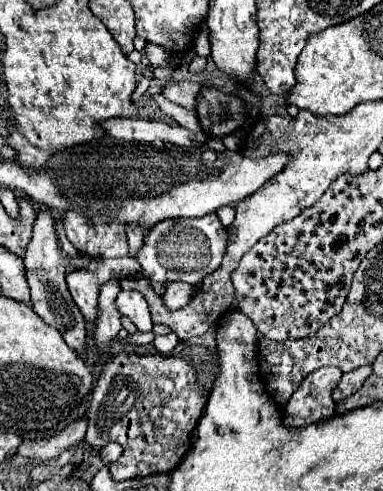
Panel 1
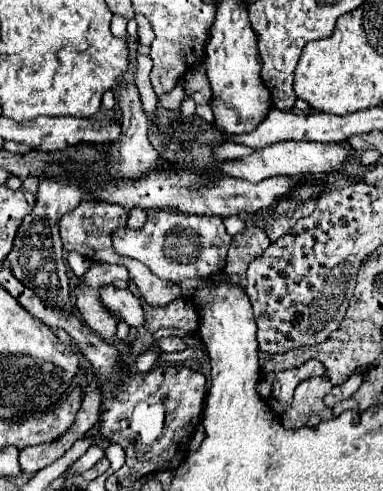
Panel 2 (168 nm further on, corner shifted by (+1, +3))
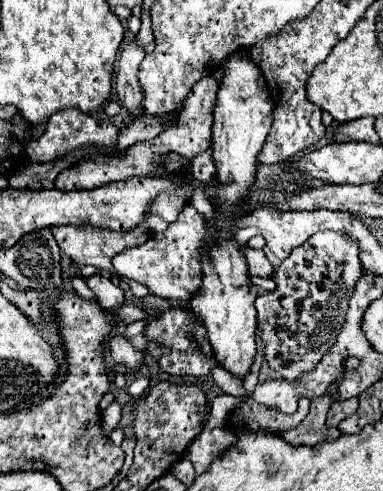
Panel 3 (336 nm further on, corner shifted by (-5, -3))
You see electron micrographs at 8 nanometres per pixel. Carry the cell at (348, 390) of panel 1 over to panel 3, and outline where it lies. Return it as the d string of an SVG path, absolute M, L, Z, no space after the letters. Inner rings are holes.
M350 398L350 400L338 400L332 404L330 412L328 412L328 420L326 426L338 426L346 416L354 414L358 408L358 398Z

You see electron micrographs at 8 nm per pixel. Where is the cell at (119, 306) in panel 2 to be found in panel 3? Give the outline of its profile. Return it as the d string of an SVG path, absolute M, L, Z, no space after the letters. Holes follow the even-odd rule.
M94 274L88 280L88 286L92 288L92 292L98 296L98 302L102 308L106 310L114 310L120 308L126 298L124 298L124 290L120 286L116 286L110 278L106 278L104 274Z

